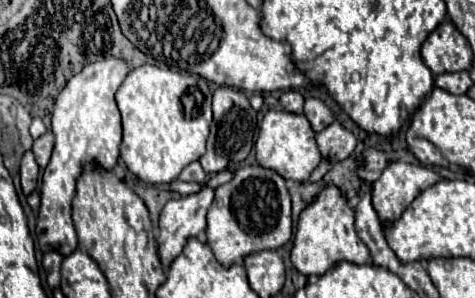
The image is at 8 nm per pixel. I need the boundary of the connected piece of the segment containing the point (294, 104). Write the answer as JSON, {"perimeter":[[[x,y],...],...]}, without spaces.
{"perimeter":[[[285,91],[279,101],[285,107],[285,111],[303,113],[303,95],[299,91]]]}

